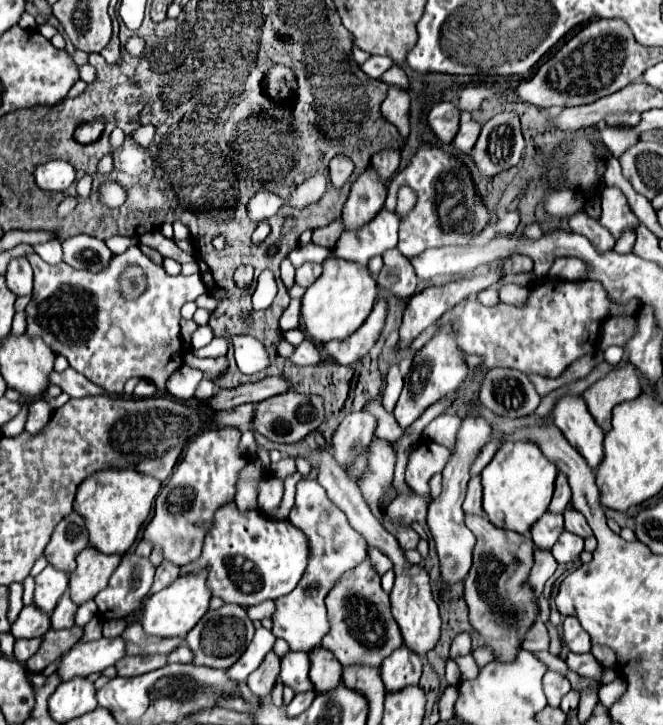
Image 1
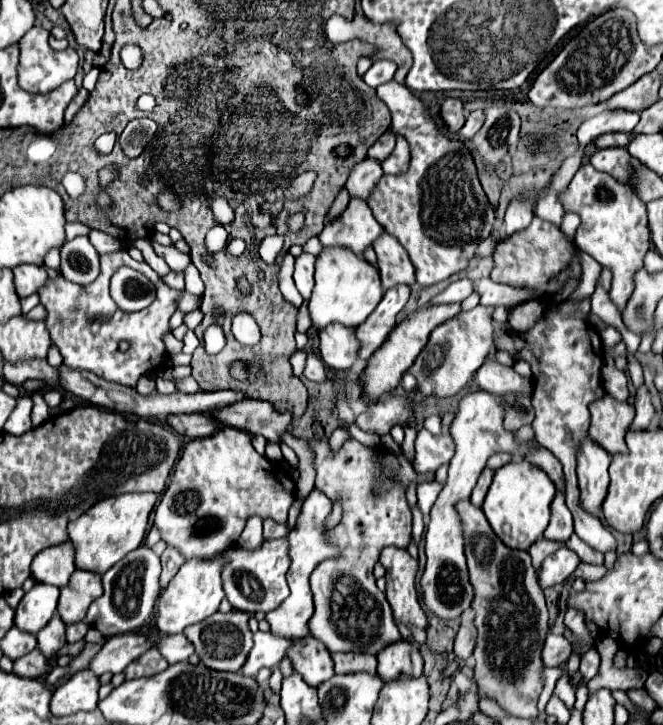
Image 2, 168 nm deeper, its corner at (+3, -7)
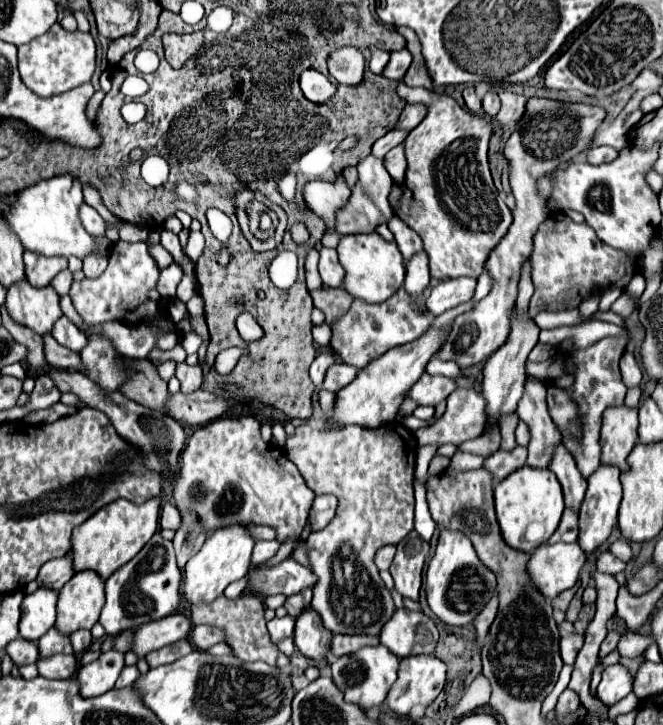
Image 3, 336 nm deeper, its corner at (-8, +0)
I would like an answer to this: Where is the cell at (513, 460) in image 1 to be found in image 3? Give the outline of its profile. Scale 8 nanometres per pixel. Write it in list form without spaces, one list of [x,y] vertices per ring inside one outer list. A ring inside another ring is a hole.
[[[528,465],[510,473],[502,483],[498,483],[494,487],[494,499],[504,541],[512,549],[524,553],[534,551],[538,545],[546,543],[548,537],[552,537],[564,511],[564,497],[556,475],[548,469],[532,469]]]

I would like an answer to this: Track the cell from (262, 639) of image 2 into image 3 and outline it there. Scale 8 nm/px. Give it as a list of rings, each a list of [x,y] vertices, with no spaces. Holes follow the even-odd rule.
[[[274,617],[272,621],[268,621],[268,631],[272,637],[272,643],[278,643],[284,637],[292,637],[294,635],[294,619],[292,617]]]

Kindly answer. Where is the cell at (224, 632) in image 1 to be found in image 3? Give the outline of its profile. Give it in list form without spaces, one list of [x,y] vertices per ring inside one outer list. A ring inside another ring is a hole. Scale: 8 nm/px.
[[[250,591],[242,593],[238,599],[218,597],[212,605],[194,605],[192,607],[192,623],[194,625],[216,625],[226,631],[226,643],[234,649],[234,655],[242,661],[264,661],[268,665],[276,665],[278,647],[272,645],[266,619],[264,619],[264,599]]]

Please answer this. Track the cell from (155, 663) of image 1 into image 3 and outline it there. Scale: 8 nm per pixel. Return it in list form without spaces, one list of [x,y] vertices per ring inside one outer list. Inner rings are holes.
[[[182,639],[182,641],[176,641],[172,645],[166,645],[162,649],[156,649],[152,653],[148,653],[146,661],[150,663],[150,667],[158,667],[158,665],[166,665],[166,663],[172,663],[188,653],[192,653],[192,643],[188,639]]]

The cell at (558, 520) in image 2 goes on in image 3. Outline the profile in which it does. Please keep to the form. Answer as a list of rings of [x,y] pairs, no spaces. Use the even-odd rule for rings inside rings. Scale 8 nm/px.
[[[564,443],[556,445],[556,453],[552,455],[552,461],[548,463],[548,469],[558,477],[562,491],[564,491],[564,503],[572,507],[574,511],[580,509],[580,503],[586,493],[586,479],[576,469],[574,457],[568,453]]]

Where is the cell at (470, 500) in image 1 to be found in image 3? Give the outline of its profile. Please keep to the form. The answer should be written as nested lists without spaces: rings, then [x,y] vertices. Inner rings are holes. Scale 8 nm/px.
[[[514,447],[512,451],[504,451],[498,449],[496,453],[492,453],[490,457],[486,457],[484,461],[484,469],[488,469],[490,473],[494,473],[496,483],[502,481],[504,477],[508,477],[512,471],[520,469],[526,463],[526,447]]]

